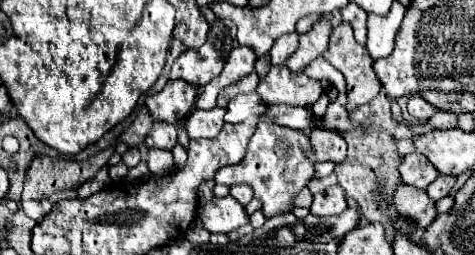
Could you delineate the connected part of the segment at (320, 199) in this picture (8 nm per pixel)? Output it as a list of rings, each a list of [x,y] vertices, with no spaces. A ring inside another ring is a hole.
[[[331,186],[325,192],[319,192],[313,196],[313,204],[309,212],[313,216],[335,216],[347,208],[345,194],[341,186]]]

